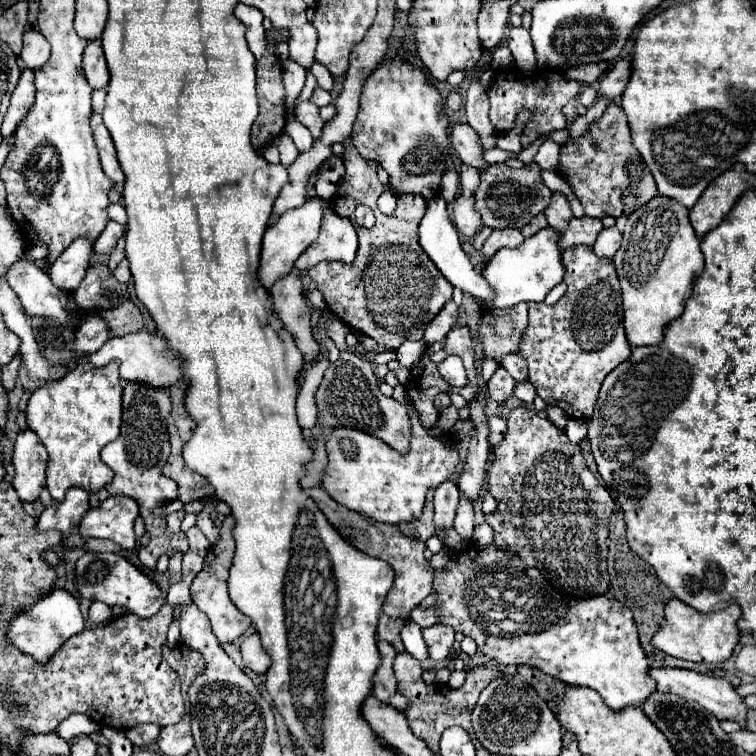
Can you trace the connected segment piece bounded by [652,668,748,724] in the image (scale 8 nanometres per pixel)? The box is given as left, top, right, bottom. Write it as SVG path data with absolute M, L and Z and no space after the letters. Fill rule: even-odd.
M652 668L652 676L658 684L658 692L670 692L684 700L694 700L700 706L704 706L708 712L712 712L718 720L736 720L738 724L746 724L748 706L744 698L736 692L730 680L704 676L704 674L690 672L690 670L676 670L676 668Z

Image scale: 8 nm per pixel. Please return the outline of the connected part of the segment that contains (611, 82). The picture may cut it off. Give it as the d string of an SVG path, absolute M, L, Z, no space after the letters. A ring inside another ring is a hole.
M622 58L600 80L600 84L598 84L600 98L618 104L620 96L622 96L622 92L626 88L626 84L628 84L628 78L630 78L630 58Z

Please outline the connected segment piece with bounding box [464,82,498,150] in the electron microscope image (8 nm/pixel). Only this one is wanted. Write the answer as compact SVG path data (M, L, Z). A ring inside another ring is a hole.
M472 82L468 92L466 92L466 118L468 124L476 130L476 134L480 136L480 144L484 150L496 148L496 140L498 140L498 132L494 130L494 126L488 120L488 96L486 90L480 86L480 82Z

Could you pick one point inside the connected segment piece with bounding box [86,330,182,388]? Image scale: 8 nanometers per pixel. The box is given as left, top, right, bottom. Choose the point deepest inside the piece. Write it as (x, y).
(144, 357)

